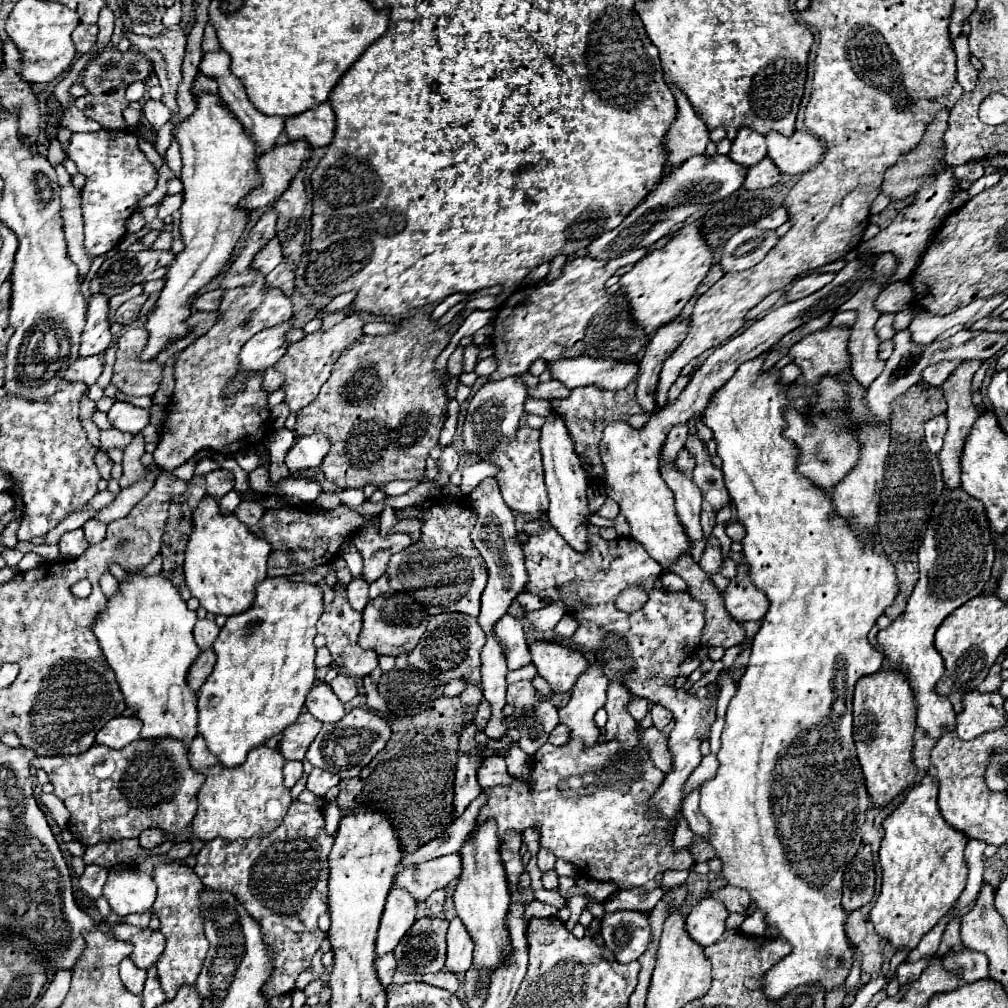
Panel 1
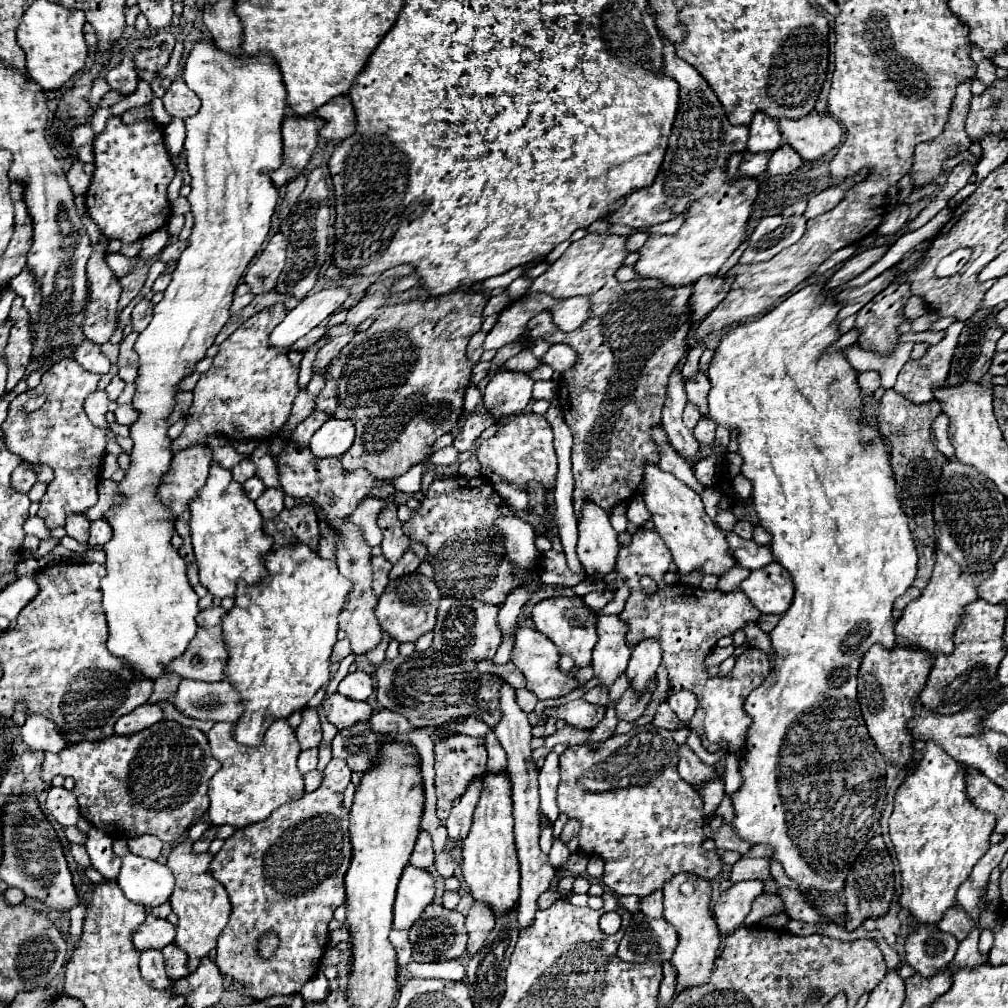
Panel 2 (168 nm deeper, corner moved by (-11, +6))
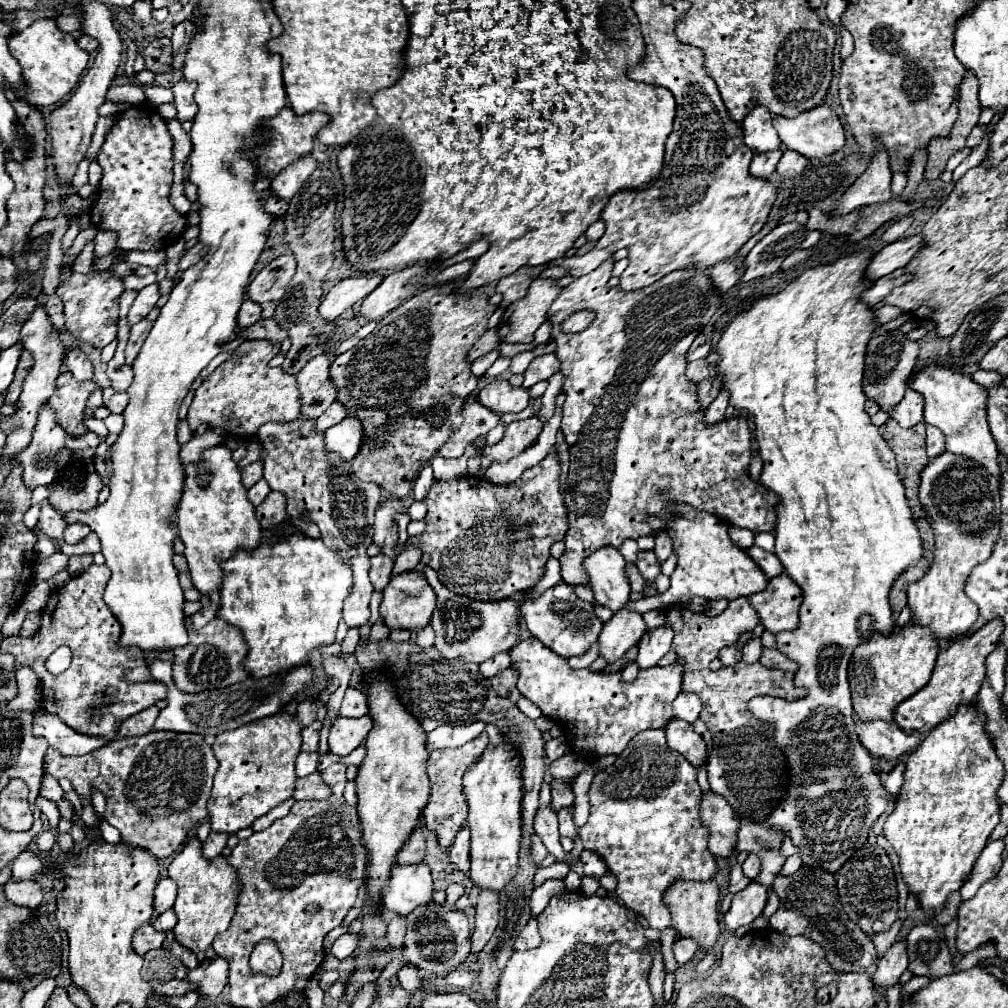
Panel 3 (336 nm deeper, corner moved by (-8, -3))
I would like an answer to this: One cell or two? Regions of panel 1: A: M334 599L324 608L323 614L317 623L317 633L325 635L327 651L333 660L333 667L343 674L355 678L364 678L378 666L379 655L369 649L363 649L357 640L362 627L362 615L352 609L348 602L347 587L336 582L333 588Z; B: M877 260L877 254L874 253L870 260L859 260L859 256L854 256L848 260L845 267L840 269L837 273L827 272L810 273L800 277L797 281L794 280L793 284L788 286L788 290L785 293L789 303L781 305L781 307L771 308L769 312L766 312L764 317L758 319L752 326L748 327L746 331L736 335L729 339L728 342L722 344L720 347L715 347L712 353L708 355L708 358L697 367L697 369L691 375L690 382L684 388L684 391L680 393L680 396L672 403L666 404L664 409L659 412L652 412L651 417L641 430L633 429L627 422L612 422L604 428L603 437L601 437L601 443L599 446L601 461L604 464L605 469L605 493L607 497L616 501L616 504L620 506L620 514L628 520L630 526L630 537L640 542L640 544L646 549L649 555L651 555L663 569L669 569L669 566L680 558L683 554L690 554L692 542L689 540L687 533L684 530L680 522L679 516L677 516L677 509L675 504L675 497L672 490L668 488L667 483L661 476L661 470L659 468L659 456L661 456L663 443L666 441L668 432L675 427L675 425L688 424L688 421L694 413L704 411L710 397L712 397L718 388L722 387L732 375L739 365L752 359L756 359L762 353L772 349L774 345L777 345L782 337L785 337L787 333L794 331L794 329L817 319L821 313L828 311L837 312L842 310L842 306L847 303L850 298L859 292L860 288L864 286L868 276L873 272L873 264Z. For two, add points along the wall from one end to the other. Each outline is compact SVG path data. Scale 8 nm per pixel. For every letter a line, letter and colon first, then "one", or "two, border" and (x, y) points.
A: one
B: two, border (836, 273), (831, 281), (815, 292), (789, 302)

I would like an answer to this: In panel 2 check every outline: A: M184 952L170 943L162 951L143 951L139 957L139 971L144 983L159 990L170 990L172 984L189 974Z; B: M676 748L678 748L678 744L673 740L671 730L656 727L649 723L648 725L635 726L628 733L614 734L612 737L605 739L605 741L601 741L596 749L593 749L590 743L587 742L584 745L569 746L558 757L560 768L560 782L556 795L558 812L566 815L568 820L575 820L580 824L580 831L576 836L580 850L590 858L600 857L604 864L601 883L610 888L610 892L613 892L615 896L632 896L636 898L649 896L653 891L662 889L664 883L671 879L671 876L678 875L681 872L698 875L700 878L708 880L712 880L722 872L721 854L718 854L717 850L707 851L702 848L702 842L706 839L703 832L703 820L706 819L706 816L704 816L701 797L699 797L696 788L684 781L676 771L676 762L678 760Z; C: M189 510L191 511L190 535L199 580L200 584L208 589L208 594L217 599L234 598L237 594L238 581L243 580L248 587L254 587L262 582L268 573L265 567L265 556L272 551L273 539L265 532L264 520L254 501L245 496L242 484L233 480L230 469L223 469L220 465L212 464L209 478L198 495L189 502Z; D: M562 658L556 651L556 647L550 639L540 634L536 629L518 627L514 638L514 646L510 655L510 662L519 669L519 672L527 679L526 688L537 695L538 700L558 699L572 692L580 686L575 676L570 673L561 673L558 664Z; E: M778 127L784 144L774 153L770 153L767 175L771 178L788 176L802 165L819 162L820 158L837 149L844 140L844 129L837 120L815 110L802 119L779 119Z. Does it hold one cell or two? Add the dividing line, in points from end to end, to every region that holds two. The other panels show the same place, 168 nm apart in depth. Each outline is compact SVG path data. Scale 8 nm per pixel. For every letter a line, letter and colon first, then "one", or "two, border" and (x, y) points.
A: two, border (161, 951), (166, 975), (172, 983)
B: one
C: one
D: one
E: two, border (784, 144), (789, 146), (805, 163)

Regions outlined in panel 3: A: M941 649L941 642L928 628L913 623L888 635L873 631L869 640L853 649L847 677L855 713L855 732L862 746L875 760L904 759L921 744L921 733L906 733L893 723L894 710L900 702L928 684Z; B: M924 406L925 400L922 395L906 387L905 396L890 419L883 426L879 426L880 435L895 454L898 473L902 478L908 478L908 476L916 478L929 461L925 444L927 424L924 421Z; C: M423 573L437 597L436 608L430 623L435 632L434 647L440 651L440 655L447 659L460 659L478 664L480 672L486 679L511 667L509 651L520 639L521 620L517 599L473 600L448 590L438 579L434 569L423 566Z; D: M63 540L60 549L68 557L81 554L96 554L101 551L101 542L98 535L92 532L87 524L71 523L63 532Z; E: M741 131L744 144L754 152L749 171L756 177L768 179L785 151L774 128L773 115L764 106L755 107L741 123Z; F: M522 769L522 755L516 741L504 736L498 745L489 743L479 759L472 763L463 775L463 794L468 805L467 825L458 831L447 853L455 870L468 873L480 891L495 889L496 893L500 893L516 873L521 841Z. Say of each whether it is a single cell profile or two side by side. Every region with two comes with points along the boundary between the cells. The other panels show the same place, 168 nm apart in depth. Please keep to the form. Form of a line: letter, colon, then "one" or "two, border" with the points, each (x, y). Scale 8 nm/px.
A: two, border (855, 715), (865, 720), (877, 717), (892, 723)
B: two, border (890, 417), (901, 427), (911, 427), (923, 421)
C: two, border (508, 651), (494, 653), (478, 664)
D: two, border (91, 531), (75, 543), (64, 543)
E: two, border (782, 147), (780, 146), (771, 151), (764, 151), (754, 155)
F: two, border (467, 824), (470, 832), (470, 867), (468, 873)

